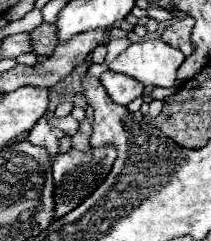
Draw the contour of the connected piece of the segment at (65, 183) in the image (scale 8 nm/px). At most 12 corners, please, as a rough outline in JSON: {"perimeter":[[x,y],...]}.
{"perimeter":[[113,145],[53,159],[55,217],[67,215],[109,175]]}

